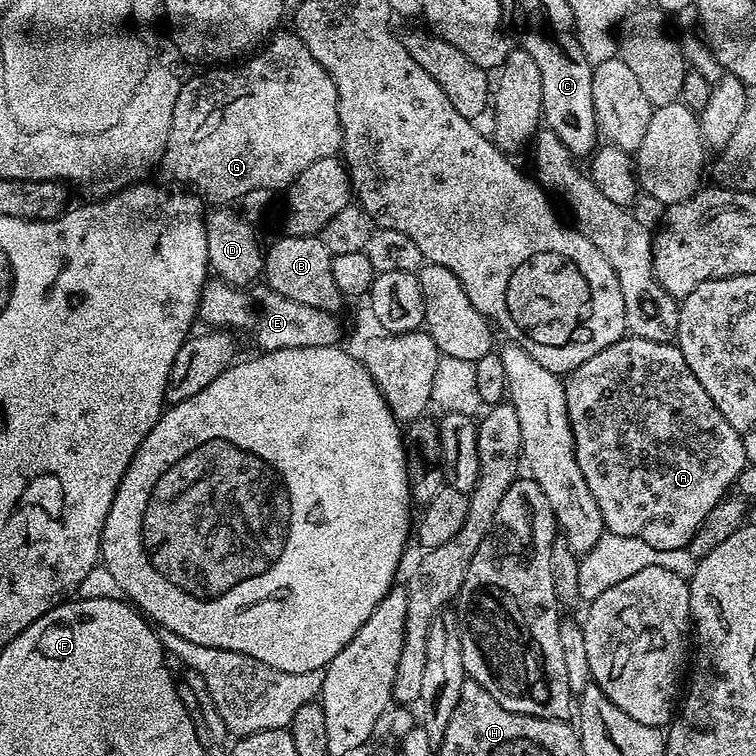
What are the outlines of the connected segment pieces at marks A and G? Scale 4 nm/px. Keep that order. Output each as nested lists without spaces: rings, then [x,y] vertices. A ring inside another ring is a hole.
[[[625,335],[623,340],[614,342],[606,346],[606,350],[594,354],[590,362],[582,362],[582,366],[567,373],[564,380],[564,393],[568,399],[568,417],[572,423],[572,437],[576,440],[576,461],[590,486],[590,492],[594,494],[594,502],[598,502],[598,510],[602,510],[605,529],[626,538],[638,538],[646,542],[646,546],[654,546],[654,550],[687,549],[698,526],[702,526],[706,514],[710,514],[710,510],[714,510],[717,502],[729,495],[736,479],[750,463],[742,438],[736,433],[734,426],[726,422],[722,410],[714,406],[710,394],[702,390],[702,382],[694,378],[690,366],[686,366],[686,358],[682,358],[679,347],[675,343],[650,342],[646,338]]]
[[[295,31],[279,32],[264,44],[269,43],[257,56],[249,58],[248,64],[189,75],[178,94],[178,102],[174,102],[170,134],[158,168],[170,179],[189,184],[212,206],[228,206],[233,203],[231,200],[243,201],[244,196],[258,187],[287,189],[306,166],[318,158],[337,155],[343,149],[344,135],[338,118],[338,90],[334,78],[330,78],[314,54],[310,54]]]

